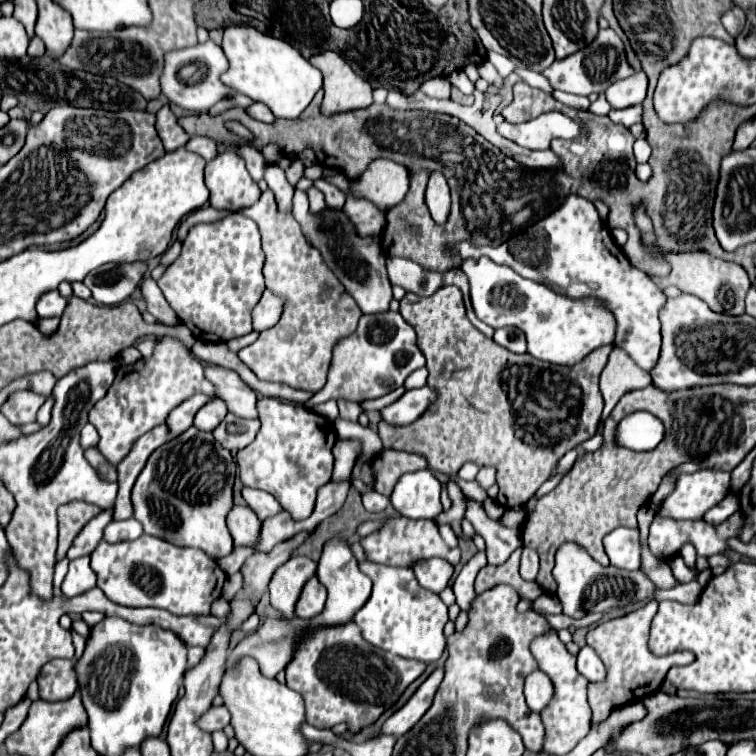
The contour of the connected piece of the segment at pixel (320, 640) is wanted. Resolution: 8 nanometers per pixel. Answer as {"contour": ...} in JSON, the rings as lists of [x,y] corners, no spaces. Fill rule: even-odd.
{"contour":[[[350,621],[346,625],[318,629],[312,635],[308,635],[304,643],[296,647],[294,659],[286,667],[286,685],[304,697],[306,719],[310,725],[318,729],[330,729],[338,723],[346,723],[348,733],[358,733],[360,729],[372,725],[386,709],[390,709],[406,691],[406,687],[424,673],[424,669],[426,669],[426,663],[420,663],[414,659],[400,659],[398,655],[380,651],[380,647],[372,647],[360,635],[360,629],[356,627],[356,623]]]}

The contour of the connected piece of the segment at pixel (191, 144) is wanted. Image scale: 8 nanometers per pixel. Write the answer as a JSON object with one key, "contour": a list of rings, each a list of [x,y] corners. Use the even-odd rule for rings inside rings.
{"contour":[[[192,137],[192,139],[186,143],[186,149],[202,155],[206,161],[212,161],[212,159],[218,155],[216,143],[214,143],[212,139],[208,139],[208,137]]]}

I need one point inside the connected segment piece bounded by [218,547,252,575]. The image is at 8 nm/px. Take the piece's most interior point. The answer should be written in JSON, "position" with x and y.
{"position":[231,564]}

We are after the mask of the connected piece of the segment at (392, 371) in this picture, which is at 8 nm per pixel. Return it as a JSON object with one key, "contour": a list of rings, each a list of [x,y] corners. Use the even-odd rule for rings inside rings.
{"contour":[[[382,311],[376,315],[362,315],[354,335],[348,335],[336,343],[328,381],[310,401],[352,399],[360,403],[366,399],[376,399],[400,387],[404,379],[420,367],[424,367],[424,355],[416,345],[416,333],[400,313]]]}

